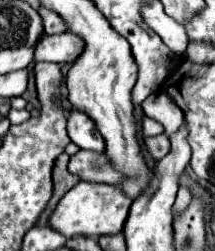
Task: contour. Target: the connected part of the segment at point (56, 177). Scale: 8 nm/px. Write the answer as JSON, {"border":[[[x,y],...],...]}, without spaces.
{"border":[[[65,153],[59,155],[59,161],[55,161],[55,167],[53,167],[53,197],[51,197],[45,213],[39,217],[37,225],[45,223],[51,217],[53,209],[57,207],[57,201],[79,181],[79,177],[75,177],[73,173],[69,173],[67,163],[69,163],[69,155],[65,155]]]}

